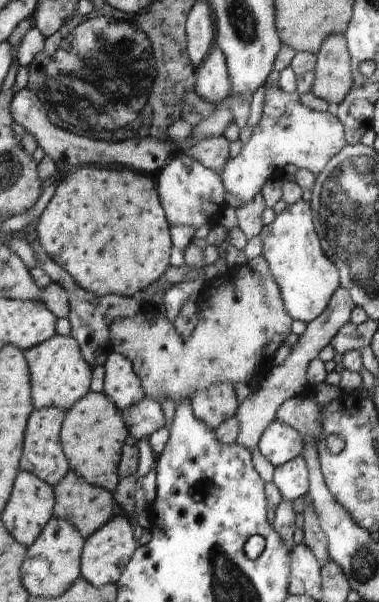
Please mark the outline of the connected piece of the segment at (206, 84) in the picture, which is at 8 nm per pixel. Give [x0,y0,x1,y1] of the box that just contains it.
[195,46,232,104]

